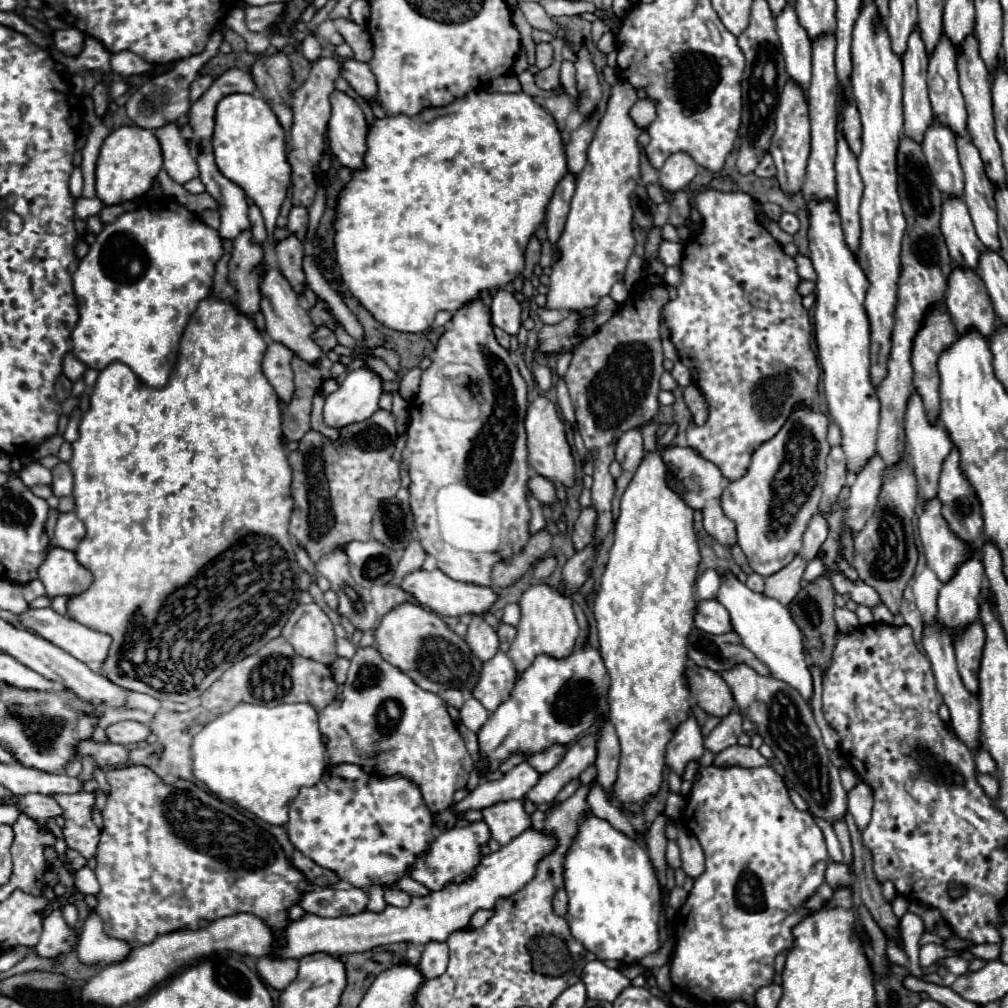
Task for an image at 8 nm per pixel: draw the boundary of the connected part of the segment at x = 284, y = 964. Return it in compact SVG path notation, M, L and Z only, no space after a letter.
M262 956L258 958L256 966L262 980L276 990L284 990L298 974L298 960L284 956Z

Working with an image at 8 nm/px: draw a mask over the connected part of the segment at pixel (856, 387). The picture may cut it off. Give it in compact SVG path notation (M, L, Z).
M832 200L808 202L810 218L810 260L818 274L816 282L816 310L814 334L818 346L818 360L824 372L824 396L828 416L840 428L840 446L846 454L848 472L858 474L866 462L876 456L878 438L878 396L870 380L870 322L864 310L864 296L868 280L848 250L836 204Z

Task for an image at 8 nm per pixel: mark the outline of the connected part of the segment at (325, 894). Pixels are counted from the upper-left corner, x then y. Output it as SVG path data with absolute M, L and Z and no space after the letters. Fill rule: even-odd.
M314 888L306 892L300 900L300 906L308 914L316 916L342 916L342 914L358 914L366 910L368 896L360 888L334 890L334 888Z

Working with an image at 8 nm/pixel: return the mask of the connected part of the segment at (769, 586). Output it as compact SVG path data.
M796 556L786 568L782 568L780 572L766 578L762 594L770 596L770 598L776 598L784 606L788 606L800 590L800 580L802 580L804 568L806 568L806 560Z

